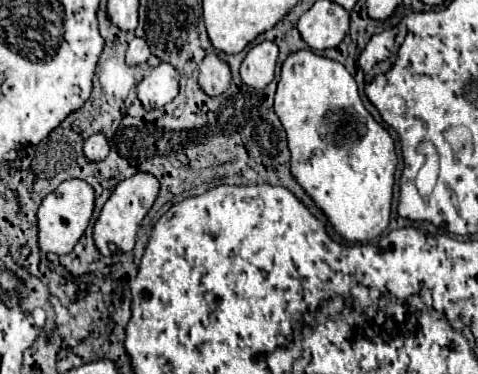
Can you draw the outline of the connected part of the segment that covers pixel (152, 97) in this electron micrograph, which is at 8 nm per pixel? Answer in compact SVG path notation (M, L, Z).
M159 64L137 84L137 96L143 106L159 108L171 102L179 92L179 76L171 64Z

